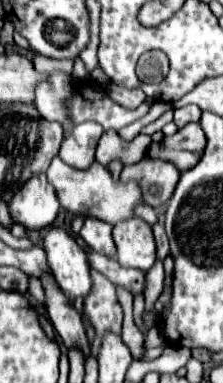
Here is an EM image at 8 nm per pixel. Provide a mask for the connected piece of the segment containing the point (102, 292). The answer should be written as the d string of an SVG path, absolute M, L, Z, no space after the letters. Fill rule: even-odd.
M91 270L91 276L93 276L93 292L89 296L89 304L85 304L83 310L89 320L89 326L95 330L95 338L91 342L91 354L97 356L105 332L121 334L123 312L113 292L115 286L95 270Z

